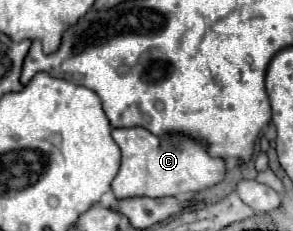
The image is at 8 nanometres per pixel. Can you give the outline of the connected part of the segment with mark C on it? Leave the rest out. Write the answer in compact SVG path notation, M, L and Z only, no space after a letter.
M113 129L113 141L121 149L121 169L111 183L117 199L131 197L177 197L207 189L223 179L225 161L213 159L205 151L205 145L185 135L169 133L163 137L151 135L147 129Z

